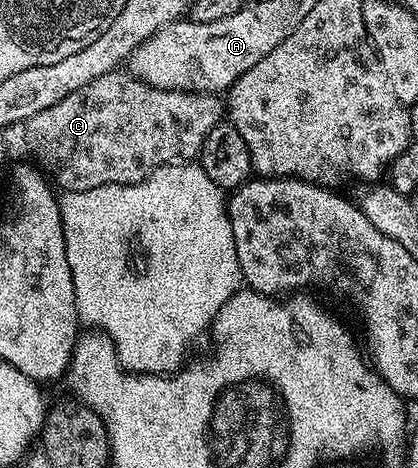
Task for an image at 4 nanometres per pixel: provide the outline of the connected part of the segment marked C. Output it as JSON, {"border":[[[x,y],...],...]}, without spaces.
{"border":[[[115,71],[108,75],[100,75],[100,79],[92,79],[92,83],[88,83],[84,87],[72,91],[72,95],[60,99],[60,103],[52,103],[52,107],[44,107],[44,111],[40,111],[26,120],[24,122],[26,127],[26,148],[29,156],[31,158],[34,156],[35,159],[33,158],[33,160],[48,174],[49,180],[59,190],[67,193],[92,191],[92,187],[104,187],[105,185],[135,185],[143,181],[149,173],[156,171],[160,167],[164,167],[165,165],[185,165],[193,162],[201,154],[202,148],[204,147],[204,139],[208,139],[208,131],[212,131],[212,127],[220,124],[224,117],[223,102],[217,100],[219,98],[213,93],[160,90],[150,86],[146,82],[142,82],[129,71]]]}

